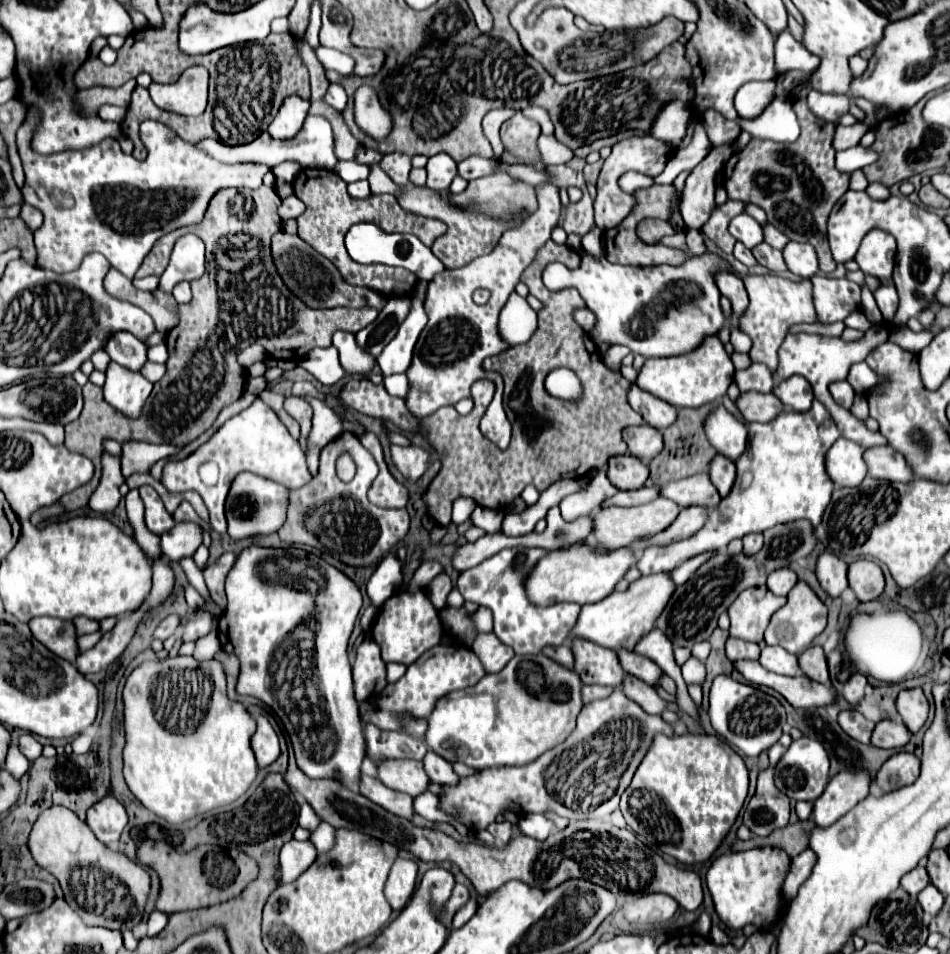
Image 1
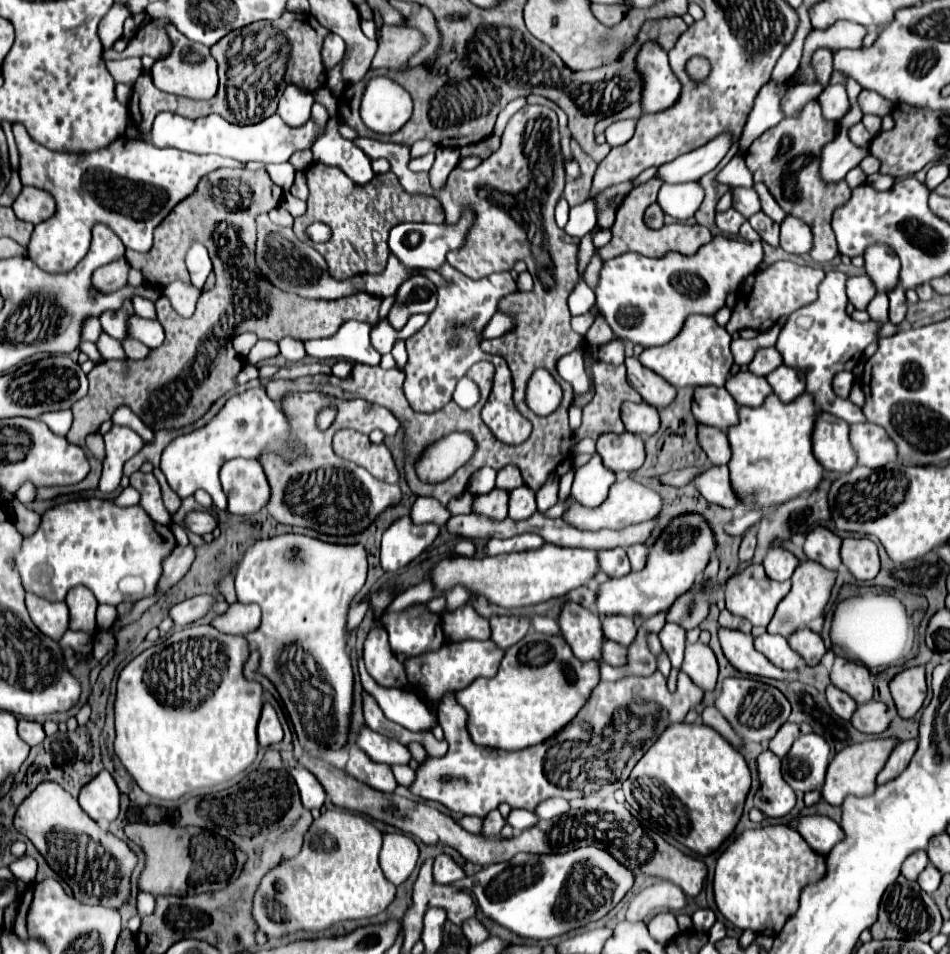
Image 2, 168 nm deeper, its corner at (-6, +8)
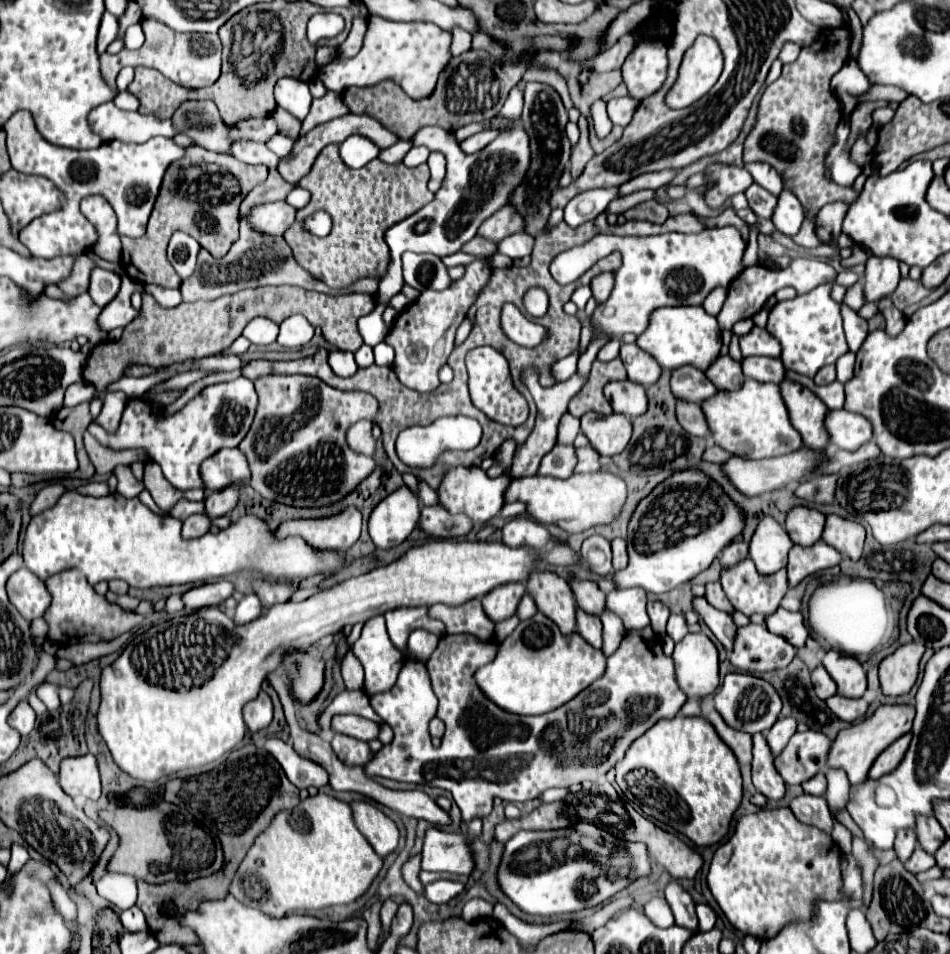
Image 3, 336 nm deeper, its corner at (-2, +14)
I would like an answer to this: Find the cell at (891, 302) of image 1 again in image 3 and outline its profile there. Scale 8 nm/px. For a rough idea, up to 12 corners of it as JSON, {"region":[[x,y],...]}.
{"region":[[890,298],[878,302],[886,318],[886,334],[898,336],[904,326],[904,314],[892,306]]}

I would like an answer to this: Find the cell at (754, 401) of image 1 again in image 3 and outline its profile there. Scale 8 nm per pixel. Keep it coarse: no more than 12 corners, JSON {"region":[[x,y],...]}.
{"region":[[718,356],[704,374],[718,390],[738,390],[740,362]]}

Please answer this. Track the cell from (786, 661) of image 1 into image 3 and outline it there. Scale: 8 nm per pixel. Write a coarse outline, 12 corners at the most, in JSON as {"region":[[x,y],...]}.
{"region":[[762,624],[738,628],[728,658],[738,670],[770,672],[794,646]]}

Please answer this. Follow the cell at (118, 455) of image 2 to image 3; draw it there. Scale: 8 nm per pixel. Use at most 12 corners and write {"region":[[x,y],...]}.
{"region":[[244,376],[206,386],[166,416],[130,398],[120,428],[87,430],[112,450],[144,448],[178,490],[200,462],[238,446],[258,396]]}

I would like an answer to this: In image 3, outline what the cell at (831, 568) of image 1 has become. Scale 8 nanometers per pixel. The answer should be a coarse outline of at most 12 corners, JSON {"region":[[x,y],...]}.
{"region":[[806,506],[786,514],[792,542],[810,546],[820,540],[824,514]]}

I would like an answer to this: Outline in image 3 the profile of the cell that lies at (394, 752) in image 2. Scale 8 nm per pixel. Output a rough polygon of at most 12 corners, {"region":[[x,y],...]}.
{"region":[[354,714],[332,716],[332,730],[364,742],[378,738],[378,724]]}

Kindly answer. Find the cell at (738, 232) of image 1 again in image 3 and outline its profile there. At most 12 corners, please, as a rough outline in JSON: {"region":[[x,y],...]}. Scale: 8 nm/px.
{"region":[[710,164],[704,192],[710,208],[752,184],[750,172],[734,164]]}

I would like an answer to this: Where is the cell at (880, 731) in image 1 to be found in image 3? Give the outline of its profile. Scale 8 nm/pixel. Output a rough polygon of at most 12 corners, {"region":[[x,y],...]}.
{"region":[[826,698],[826,706],[844,722],[864,718],[864,698]]}

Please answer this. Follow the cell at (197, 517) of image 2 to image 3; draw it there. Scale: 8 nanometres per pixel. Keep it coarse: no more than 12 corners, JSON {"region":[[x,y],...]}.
{"region":[[230,484],[206,498],[206,514],[218,518],[232,512],[244,484]]}

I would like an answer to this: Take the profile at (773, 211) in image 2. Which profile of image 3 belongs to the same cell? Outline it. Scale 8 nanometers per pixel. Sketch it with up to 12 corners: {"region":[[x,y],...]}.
{"region":[[766,162],[746,164],[754,182],[774,196],[780,194],[782,176]]}

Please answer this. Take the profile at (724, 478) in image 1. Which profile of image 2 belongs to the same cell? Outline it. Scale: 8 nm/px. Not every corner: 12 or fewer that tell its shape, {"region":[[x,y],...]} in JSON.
{"region":[[698,426],[698,440],[714,466],[730,462],[730,442],[718,428]]}

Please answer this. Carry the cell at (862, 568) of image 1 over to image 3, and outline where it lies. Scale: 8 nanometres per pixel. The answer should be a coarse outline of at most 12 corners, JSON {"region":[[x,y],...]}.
{"region":[[826,516],[822,540],[842,556],[858,560],[864,528],[858,522]]}

